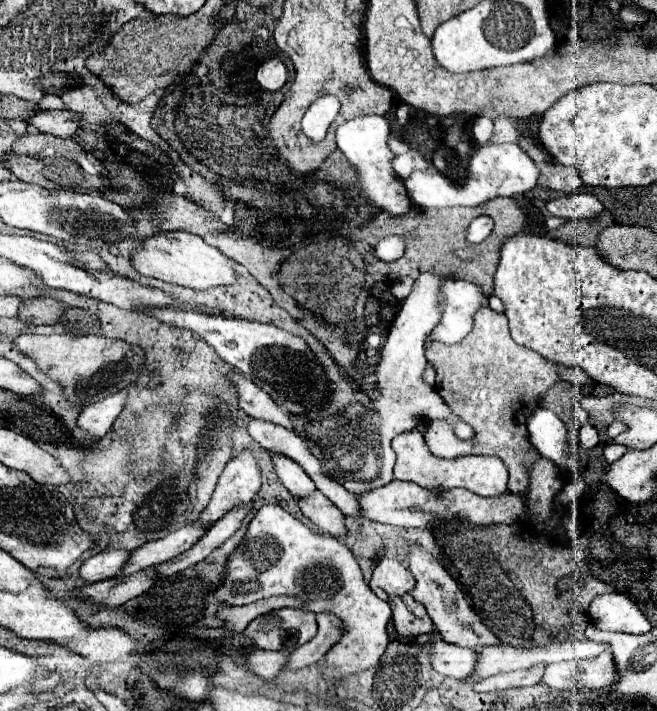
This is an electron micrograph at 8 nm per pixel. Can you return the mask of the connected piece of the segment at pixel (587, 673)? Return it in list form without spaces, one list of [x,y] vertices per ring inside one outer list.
[[[602,652],[596,658],[580,662],[560,662],[550,664],[542,678],[544,684],[558,690],[588,688],[598,690],[612,686],[616,682],[616,664],[612,664],[612,652]]]

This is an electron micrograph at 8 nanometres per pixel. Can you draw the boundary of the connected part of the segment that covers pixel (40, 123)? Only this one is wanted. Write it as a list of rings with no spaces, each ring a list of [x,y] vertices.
[[[44,110],[38,112],[28,124],[36,126],[40,132],[50,132],[56,136],[74,136],[82,126],[80,126],[82,116],[74,114],[70,110]]]

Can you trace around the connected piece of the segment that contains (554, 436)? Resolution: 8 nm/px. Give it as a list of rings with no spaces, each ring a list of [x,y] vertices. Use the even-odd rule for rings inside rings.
[[[536,410],[526,420],[526,428],[530,434],[530,442],[542,456],[554,460],[562,470],[577,472],[579,459],[571,452],[566,452],[566,426],[552,410]]]

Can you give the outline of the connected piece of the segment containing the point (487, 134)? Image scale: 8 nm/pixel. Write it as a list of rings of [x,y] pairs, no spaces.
[[[476,118],[474,120],[474,138],[478,144],[484,144],[492,138],[492,120],[488,118]]]

